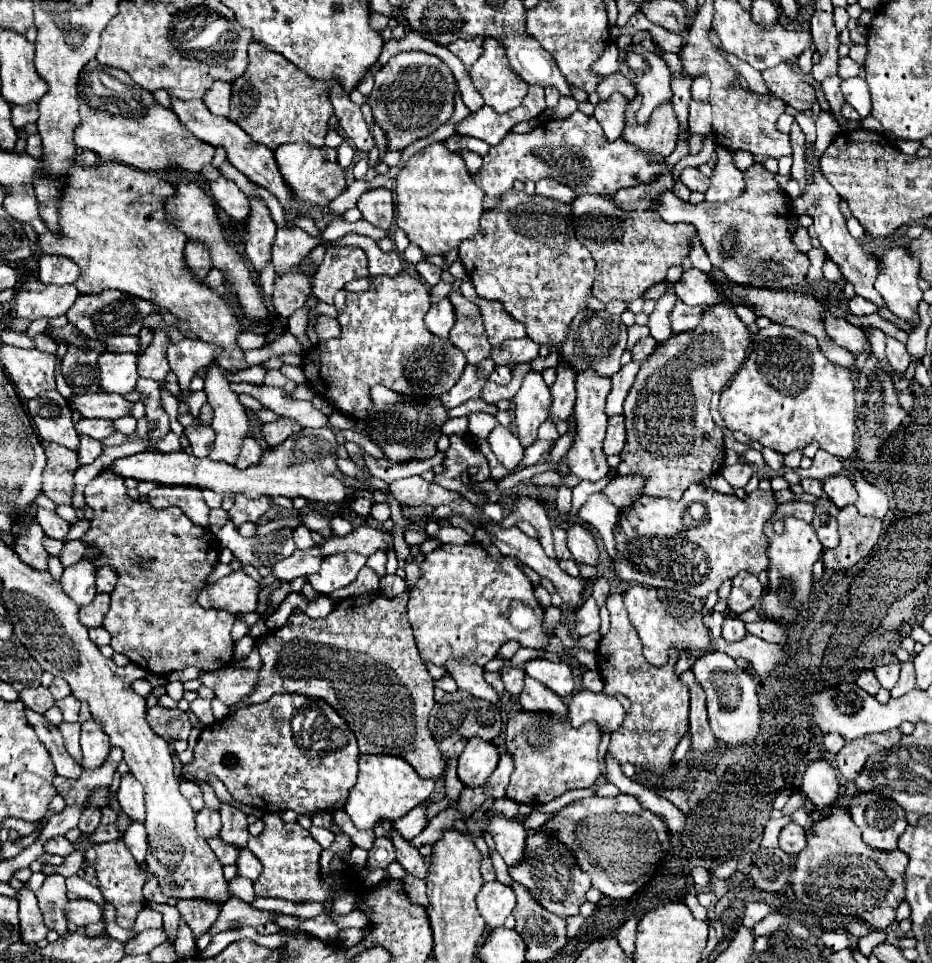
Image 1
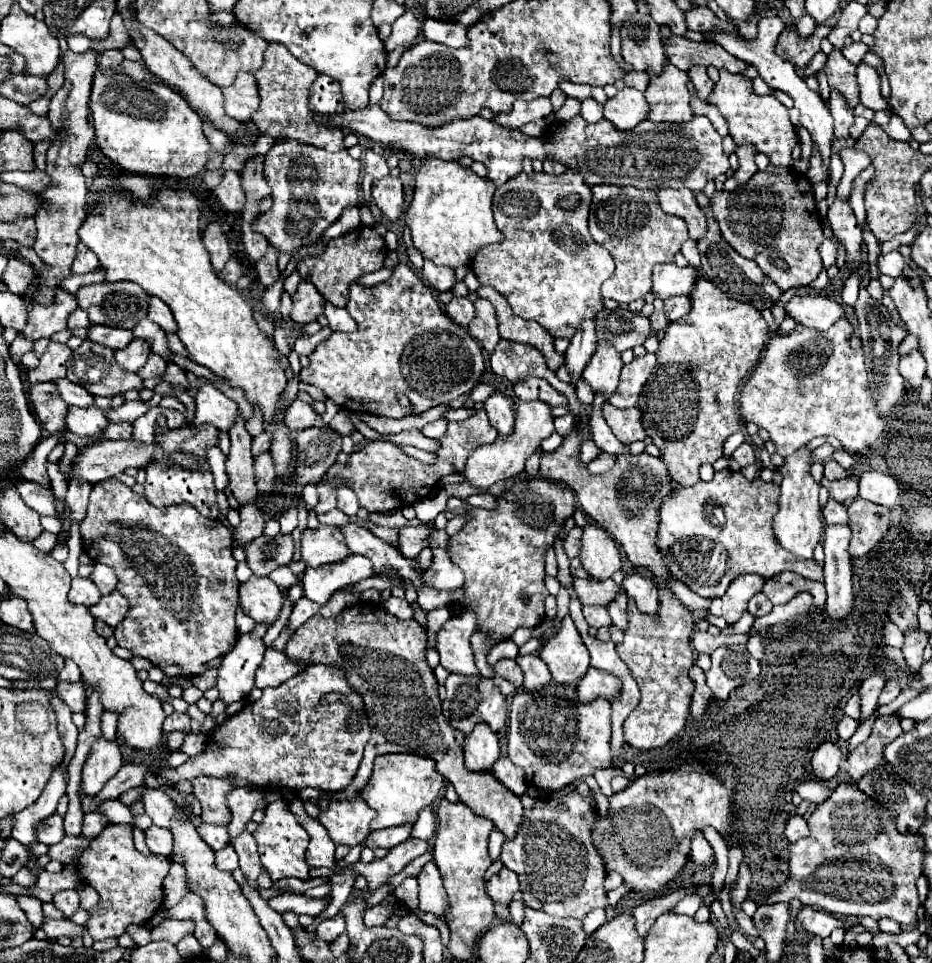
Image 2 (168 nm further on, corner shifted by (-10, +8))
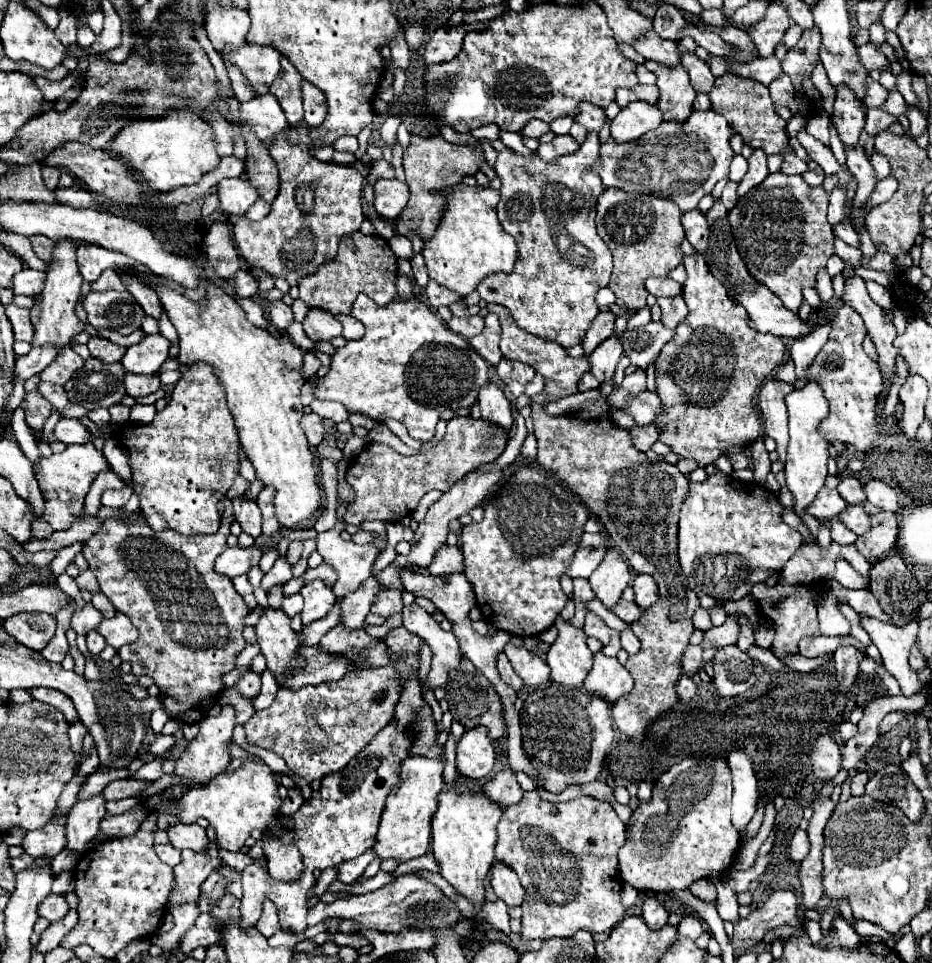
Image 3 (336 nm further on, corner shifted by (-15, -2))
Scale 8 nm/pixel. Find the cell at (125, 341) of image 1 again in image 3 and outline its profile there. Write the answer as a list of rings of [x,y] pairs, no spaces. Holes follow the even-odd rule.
[[[91,337],[87,347],[89,347],[91,355],[101,359],[103,363],[117,363],[125,355],[125,347],[113,343],[109,339],[103,339],[103,337]]]

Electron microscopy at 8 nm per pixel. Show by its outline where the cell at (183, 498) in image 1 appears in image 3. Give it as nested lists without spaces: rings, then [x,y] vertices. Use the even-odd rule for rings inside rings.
[[[207,363],[191,365],[177,381],[171,397],[171,403],[163,411],[157,411],[153,423],[125,425],[125,429],[121,427],[119,431],[119,441],[131,455],[129,463],[133,469],[133,489],[141,499],[141,511],[145,519],[155,531],[173,527],[183,535],[215,533],[221,525],[217,501],[229,491],[239,471],[239,437],[233,425],[233,415],[227,407],[223,387]]]

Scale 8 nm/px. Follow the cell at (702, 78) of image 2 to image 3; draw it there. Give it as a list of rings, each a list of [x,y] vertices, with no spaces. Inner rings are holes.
[[[683,53],[681,57],[681,65],[687,69],[687,73],[691,75],[691,87],[697,91],[697,93],[709,93],[713,83],[715,83],[715,77],[709,69],[709,65],[705,61],[701,61],[695,53]]]

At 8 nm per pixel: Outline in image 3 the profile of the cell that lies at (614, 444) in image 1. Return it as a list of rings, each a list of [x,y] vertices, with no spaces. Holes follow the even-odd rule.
[[[653,423],[643,425],[643,427],[635,425],[635,427],[629,429],[629,435],[631,435],[633,445],[635,445],[639,451],[649,451],[651,445],[657,441],[657,429],[655,429]]]

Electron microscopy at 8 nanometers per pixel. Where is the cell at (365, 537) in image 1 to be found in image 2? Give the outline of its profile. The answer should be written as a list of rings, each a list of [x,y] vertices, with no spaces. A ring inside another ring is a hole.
[[[402,527],[398,549],[406,559],[414,559],[424,547],[430,547],[430,527]]]

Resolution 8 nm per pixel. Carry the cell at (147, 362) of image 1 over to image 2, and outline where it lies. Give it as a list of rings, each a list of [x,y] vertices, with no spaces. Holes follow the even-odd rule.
[[[150,355],[148,361],[146,361],[146,365],[138,371],[138,375],[140,375],[142,379],[150,379],[150,377],[162,375],[164,371],[166,371],[166,361],[164,361],[160,355]]]

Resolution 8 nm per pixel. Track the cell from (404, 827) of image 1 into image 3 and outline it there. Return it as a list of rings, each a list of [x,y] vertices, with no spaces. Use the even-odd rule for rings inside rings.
[[[375,849],[365,851],[363,855],[359,855],[359,857],[355,857],[355,859],[347,861],[347,863],[341,863],[341,865],[337,867],[337,871],[339,871],[337,879],[339,879],[341,883],[345,883],[345,885],[355,883],[355,881],[357,881],[357,877],[365,871],[365,867],[367,867],[375,857],[377,857],[373,851],[375,851]]]

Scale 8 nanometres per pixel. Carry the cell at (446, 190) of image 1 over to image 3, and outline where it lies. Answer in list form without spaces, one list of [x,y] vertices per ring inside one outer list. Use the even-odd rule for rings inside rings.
[[[457,183],[451,189],[443,189],[443,217],[431,241],[423,245],[421,255],[425,257],[429,277],[447,289],[469,295],[475,291],[479,281],[491,273],[511,273],[517,261],[517,245],[515,239],[503,231],[497,221],[495,207],[499,203],[499,191],[493,187],[469,187],[465,183]]]

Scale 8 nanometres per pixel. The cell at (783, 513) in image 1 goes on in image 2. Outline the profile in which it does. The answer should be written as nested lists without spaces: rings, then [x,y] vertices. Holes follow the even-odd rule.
[[[828,501],[826,509],[822,511],[824,519],[830,523],[830,525],[846,525],[848,523],[848,511],[842,503],[838,501]]]

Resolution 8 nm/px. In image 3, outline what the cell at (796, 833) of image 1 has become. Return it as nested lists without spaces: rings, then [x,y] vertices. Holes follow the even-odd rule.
[[[797,829],[791,837],[791,843],[789,843],[789,855],[791,855],[793,861],[803,861],[807,857],[807,851],[809,851],[807,831]]]

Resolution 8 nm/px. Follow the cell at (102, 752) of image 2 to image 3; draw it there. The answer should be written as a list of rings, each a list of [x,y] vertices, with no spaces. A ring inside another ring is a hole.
[[[97,793],[89,799],[77,801],[67,815],[67,847],[83,853],[87,849],[87,841],[91,841],[99,833],[99,821],[107,813],[107,799],[103,793]]]

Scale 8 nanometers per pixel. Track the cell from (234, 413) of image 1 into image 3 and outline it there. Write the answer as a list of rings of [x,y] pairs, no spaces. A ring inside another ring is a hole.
[[[235,497],[233,507],[235,507],[235,519],[241,523],[243,531],[257,539],[261,535],[261,511],[259,511],[257,501]]]

